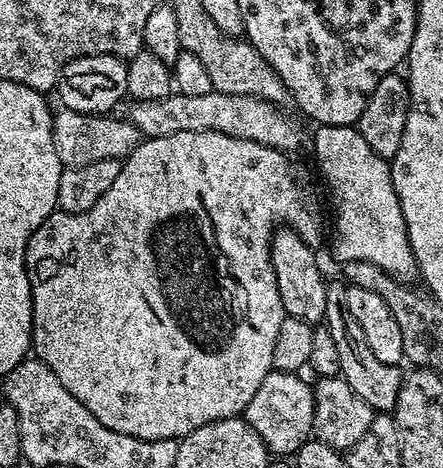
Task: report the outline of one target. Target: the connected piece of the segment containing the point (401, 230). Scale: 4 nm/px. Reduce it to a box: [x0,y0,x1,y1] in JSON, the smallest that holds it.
[313,125,418,283]

